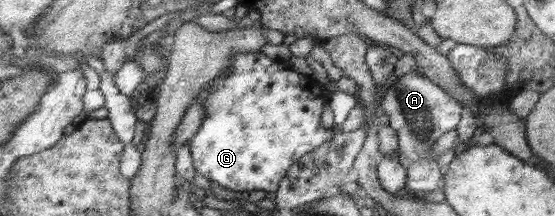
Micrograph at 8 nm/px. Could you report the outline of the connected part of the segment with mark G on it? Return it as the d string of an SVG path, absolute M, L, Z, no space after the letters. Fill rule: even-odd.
M261 52L237 53L230 57L228 64L223 75L210 82L207 94L197 94L196 99L203 103L205 117L189 140L193 169L199 175L218 183L219 187L231 191L275 192L279 180L285 177L291 164L333 137L331 129L323 131L319 125L319 115L325 105L323 91L313 81L313 77L303 77L303 74L283 67L279 69L275 61Z

